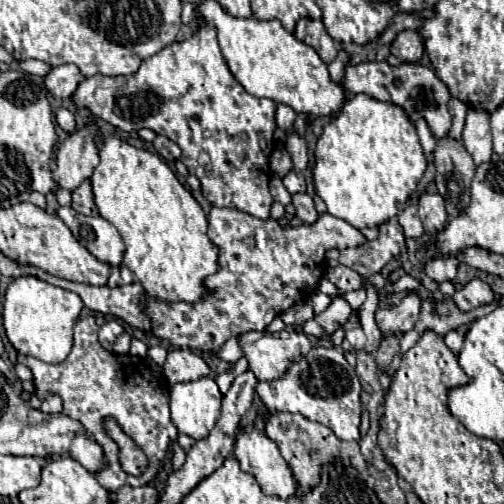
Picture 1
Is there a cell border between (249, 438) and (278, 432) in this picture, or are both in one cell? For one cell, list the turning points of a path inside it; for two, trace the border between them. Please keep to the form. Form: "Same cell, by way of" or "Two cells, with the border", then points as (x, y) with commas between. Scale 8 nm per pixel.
Two cells, with the border (264, 432), (278, 446), (286, 463), (292, 468), (298, 485)

